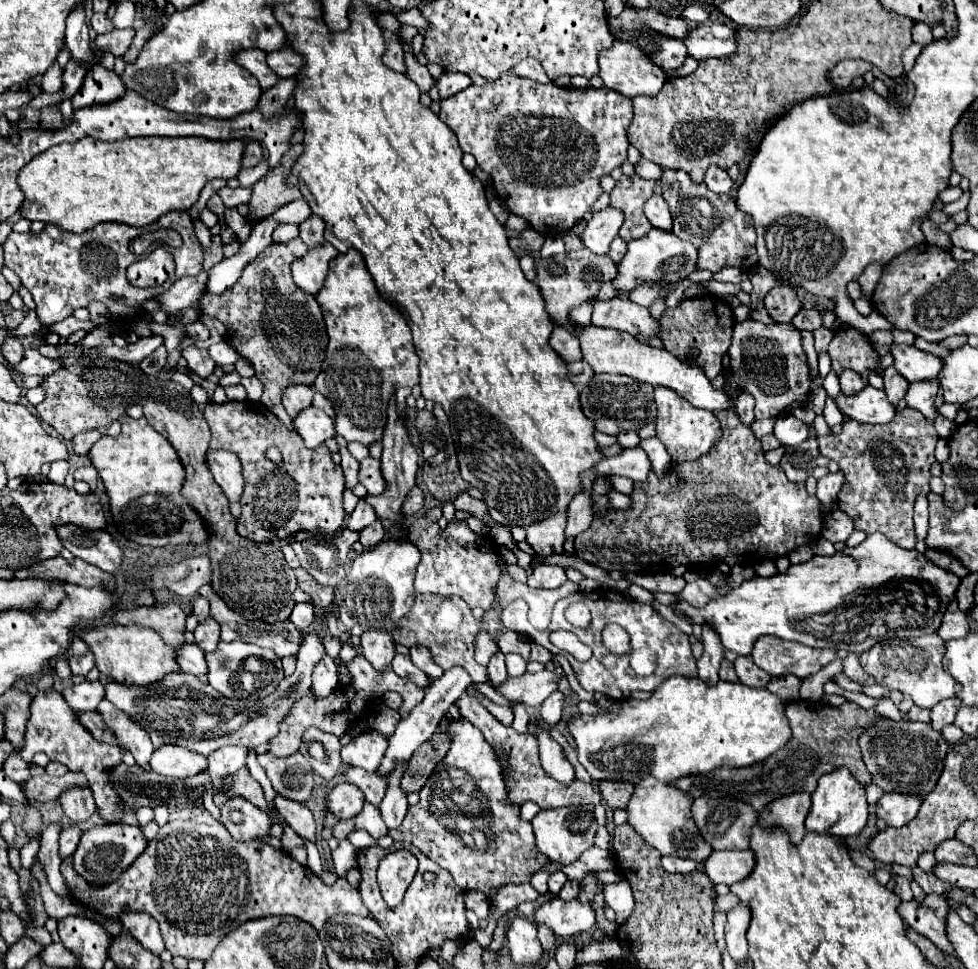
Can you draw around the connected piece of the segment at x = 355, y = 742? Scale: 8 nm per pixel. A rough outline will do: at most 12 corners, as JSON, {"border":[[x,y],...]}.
{"border":[[362,733],[342,747],[342,761],[376,771],[388,739]]}

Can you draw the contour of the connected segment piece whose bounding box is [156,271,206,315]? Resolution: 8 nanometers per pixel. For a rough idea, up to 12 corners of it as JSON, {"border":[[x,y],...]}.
{"border":[[206,271],[180,277],[156,301],[166,315],[194,309]]}

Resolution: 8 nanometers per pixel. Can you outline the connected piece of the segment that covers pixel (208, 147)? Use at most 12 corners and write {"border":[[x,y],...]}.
{"border":[[78,139],[20,173],[28,221],[188,211],[244,141]]}

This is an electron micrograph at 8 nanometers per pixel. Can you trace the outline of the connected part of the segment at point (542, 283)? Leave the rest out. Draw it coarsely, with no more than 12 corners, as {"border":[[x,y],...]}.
{"border":[[574,251],[540,259],[546,313],[568,331],[572,307],[616,275],[608,255]]}

